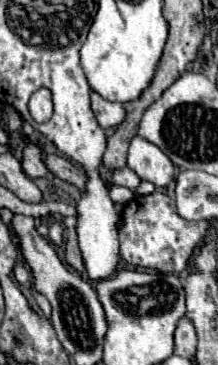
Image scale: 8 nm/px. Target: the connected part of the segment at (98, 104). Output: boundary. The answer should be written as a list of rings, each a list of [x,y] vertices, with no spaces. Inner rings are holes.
[[[96,91],[90,93],[90,101],[92,101],[92,111],[96,115],[96,121],[102,129],[110,131],[124,121],[124,107],[120,103],[106,101]]]

